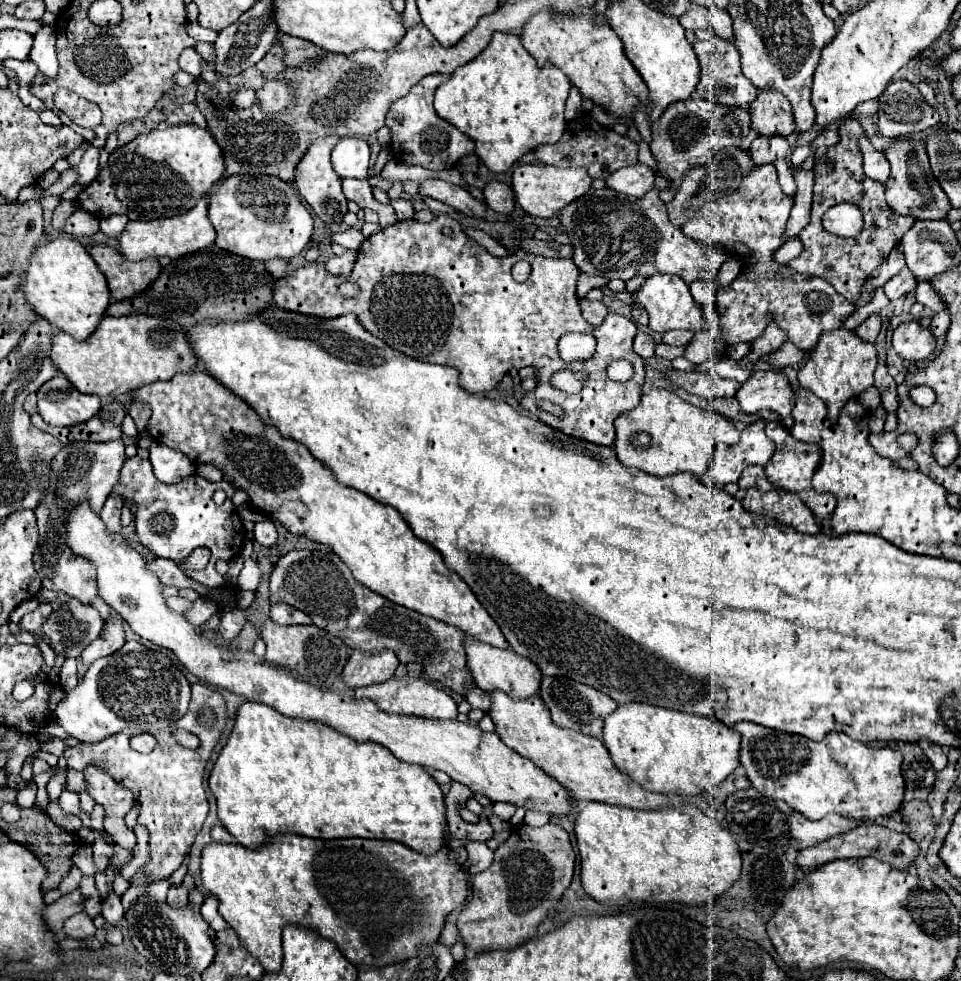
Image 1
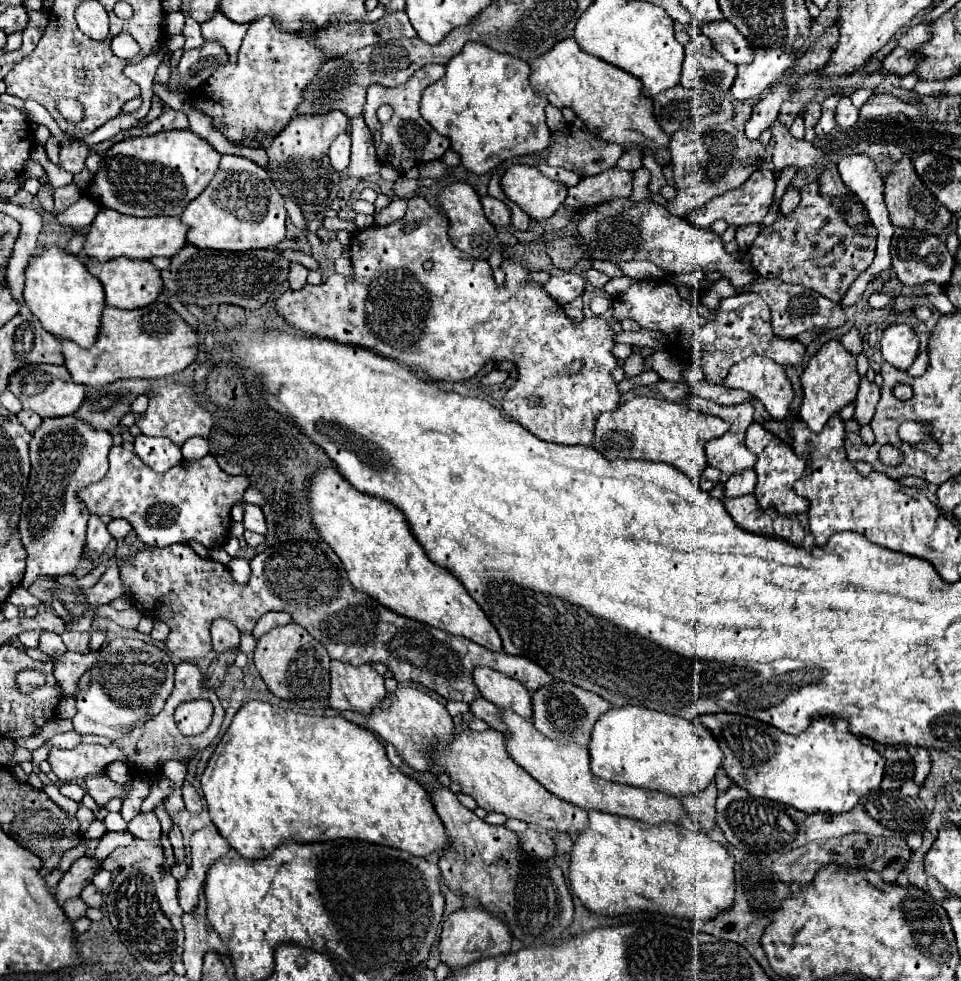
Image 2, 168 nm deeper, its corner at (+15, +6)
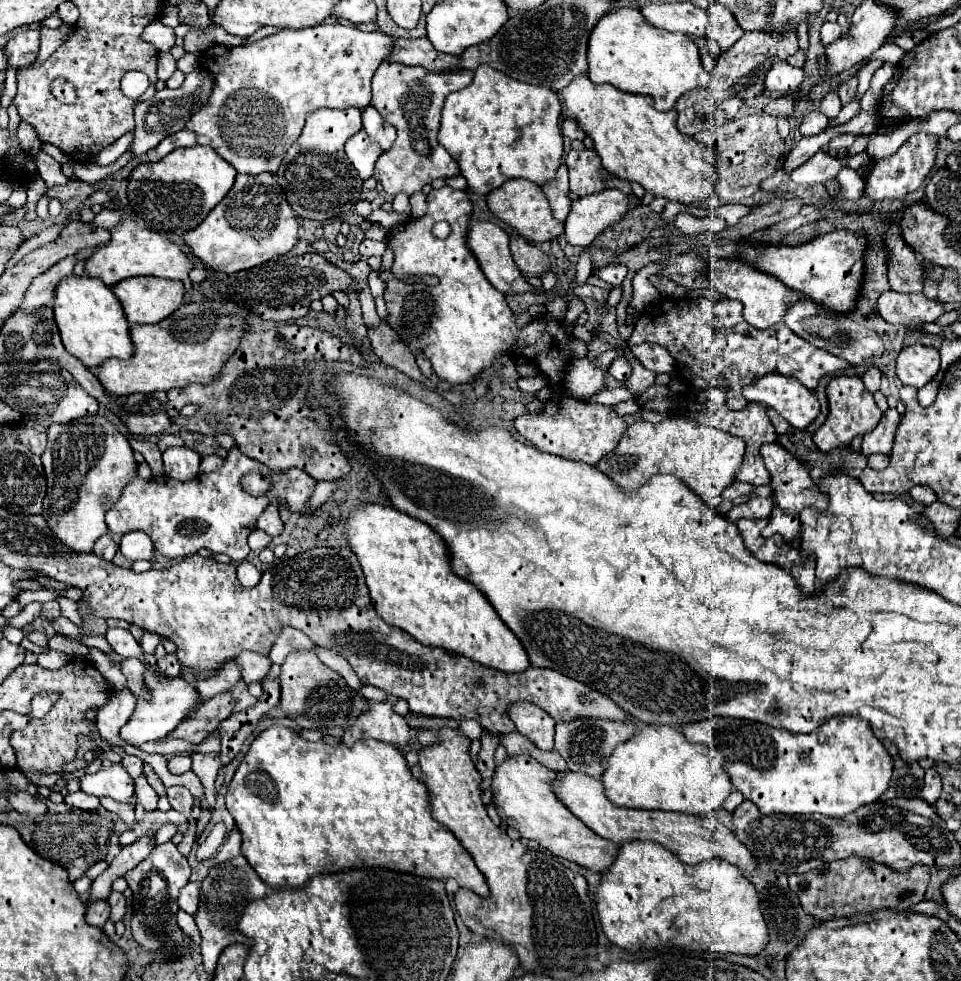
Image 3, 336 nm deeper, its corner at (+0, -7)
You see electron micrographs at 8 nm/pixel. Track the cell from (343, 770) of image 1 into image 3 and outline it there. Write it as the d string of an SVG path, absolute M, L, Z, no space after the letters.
M272 725L264 729L250 745L238 765L226 793L226 809L242 833L242 855L274 889L302 887L316 873L336 873L352 867L386 867L434 879L456 879L482 897L488 897L488 885L474 859L464 851L458 839L430 815L428 793L422 781L410 775L404 755L398 747L360 739L352 747L328 745L324 741L306 741L298 731Z

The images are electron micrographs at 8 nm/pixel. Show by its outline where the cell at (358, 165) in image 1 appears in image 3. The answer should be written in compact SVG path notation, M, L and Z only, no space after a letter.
M366 131L356 133L354 137L348 139L346 143L346 157L348 161L356 167L358 175L362 181L366 181L368 177L372 177L374 173L374 163L376 159L382 155L382 151L378 149L376 143L372 143L366 135Z

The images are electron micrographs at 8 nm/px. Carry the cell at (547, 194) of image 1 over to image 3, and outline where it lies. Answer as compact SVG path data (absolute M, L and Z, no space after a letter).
M510 179L502 187L490 191L488 193L488 207L498 219L508 223L514 231L522 233L528 241L532 241L536 245L550 241L550 239L556 239L564 231L564 221L558 221L554 217L550 201L546 199L540 185L532 185L532 181L528 181L528 179Z

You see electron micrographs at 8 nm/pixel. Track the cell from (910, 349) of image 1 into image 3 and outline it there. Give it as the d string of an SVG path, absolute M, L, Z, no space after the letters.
M914 343L904 347L896 357L896 375L904 385L912 385L916 389L924 387L932 377L940 371L940 355L938 349Z

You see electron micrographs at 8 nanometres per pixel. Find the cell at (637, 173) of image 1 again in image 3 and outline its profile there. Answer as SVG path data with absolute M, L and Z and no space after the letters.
M606 189L602 193L580 197L572 203L566 217L564 237L570 245L588 247L598 233L618 223L630 211L630 195L620 189Z

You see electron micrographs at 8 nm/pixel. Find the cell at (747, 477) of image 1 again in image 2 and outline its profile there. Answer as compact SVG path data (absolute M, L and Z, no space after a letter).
M745 470L745 472L733 474L733 476L725 482L723 498L753 494L753 490L755 490L755 482L757 482L757 474L755 474L753 470Z

